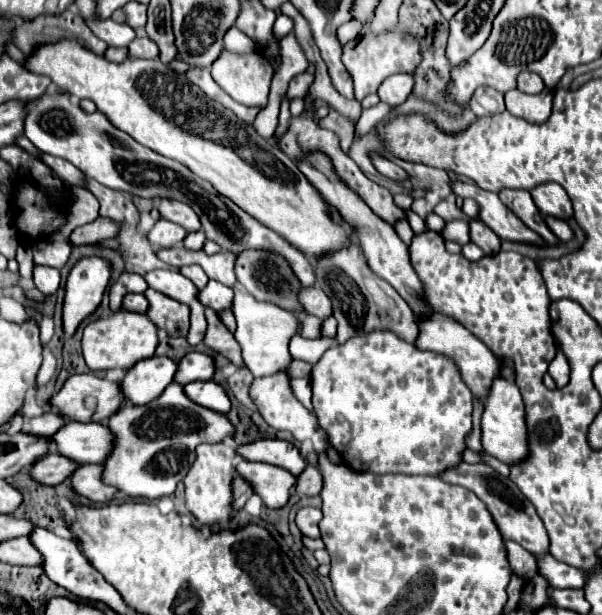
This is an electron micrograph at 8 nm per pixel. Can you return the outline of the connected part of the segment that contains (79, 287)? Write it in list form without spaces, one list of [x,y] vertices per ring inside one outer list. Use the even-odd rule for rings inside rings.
[[[98,257],[82,259],[70,271],[62,311],[62,327],[68,337],[72,337],[82,319],[100,305],[108,281],[110,281],[110,265],[108,261]]]

